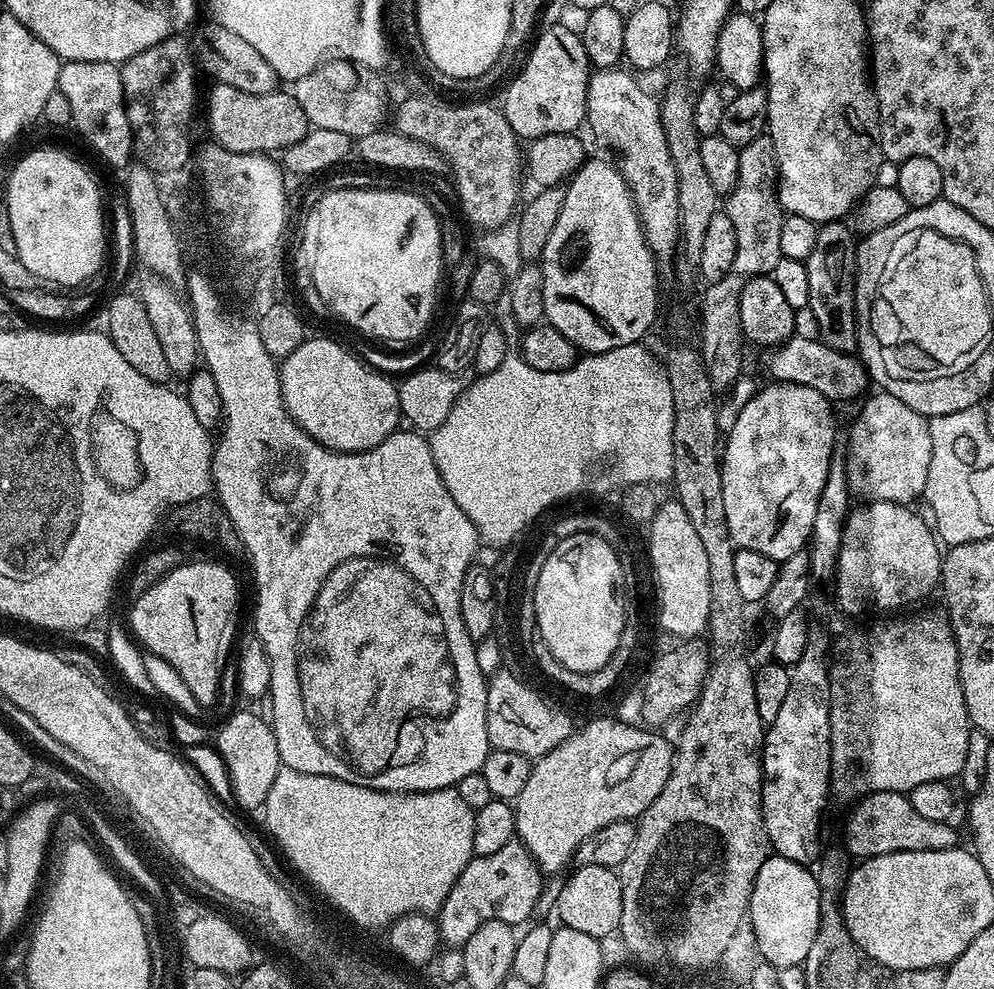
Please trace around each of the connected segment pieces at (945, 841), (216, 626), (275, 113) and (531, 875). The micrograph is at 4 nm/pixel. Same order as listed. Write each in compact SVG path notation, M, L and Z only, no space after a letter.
M875 792L851 805L852 813L844 824L843 847L849 857L867 858L902 850L946 850L957 847L956 832L949 822L930 822L910 806L903 792Z
M212 560L186 562L181 568L175 568L166 578L162 578L150 590L131 601L132 624L130 632L149 653L165 659L186 682L194 698L202 706L208 706L222 692L221 680L224 667L229 663L228 651L232 648L232 619L236 616L236 607L240 604L240 588L236 585L236 576L224 564L215 564Z
M213 83L211 87L206 92L208 128L212 131L211 139L221 148L238 154L283 154L287 148L302 142L308 136L310 125L306 113L291 91L242 94L242 90L234 90L234 86Z
M518 838L506 842L506 846L502 846L502 850L497 850L495 854L473 855L466 870L458 874L458 882L454 882L450 894L446 896L446 902L440 907L438 923L441 941L448 946L462 946L470 938L470 934L478 930L478 926L491 920L513 926L531 921L545 885L545 873L540 871L530 850L526 850L526 846Z

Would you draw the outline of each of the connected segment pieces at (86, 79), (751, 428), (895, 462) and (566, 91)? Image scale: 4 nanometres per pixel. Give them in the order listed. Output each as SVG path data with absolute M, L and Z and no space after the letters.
M64 62L61 63L58 74L57 89L62 94L66 94L66 99L70 101L70 114L72 115L71 127L80 131L80 136L109 164L112 168L129 167L134 156L134 141L132 138L132 127L130 118L126 114L124 105L124 91L122 90L122 78L120 69L115 64L106 62Z
M768 382L765 388L763 385L742 406L734 426L726 433L720 462L722 498L719 503L724 507L727 539L737 549L754 550L754 554L766 554L766 558L777 562L805 551L814 526L814 510L818 510L818 498L822 486L826 486L826 474L837 447L836 416L832 408L833 401L818 394L818 390L779 382Z
M883 390L875 393L877 396L869 395L863 401L864 405L860 408L860 413L856 416L856 421L852 424L852 429L848 432L848 448L846 447L846 474L848 475L848 491L853 497L861 496L859 499L864 502L873 500L885 500L886 502L894 502L895 504L908 504L912 500L920 500L926 490L926 474L930 474L930 454L932 447L930 446L930 426L928 420L914 410L910 410L910 406L906 406L906 402L898 402L898 398L894 398L889 392Z
M556 24L541 31L531 45L532 53L524 69L513 78L504 92L502 111L506 122L521 141L531 142L548 134L575 133L588 115L588 78L590 65L583 39Z

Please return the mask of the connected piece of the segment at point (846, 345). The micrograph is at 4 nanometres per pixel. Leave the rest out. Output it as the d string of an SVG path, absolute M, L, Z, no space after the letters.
M847 223L821 224L816 229L814 250L806 261L806 278L810 278L808 306L818 321L819 340L839 352L855 353L858 349L856 325L856 245L854 232Z

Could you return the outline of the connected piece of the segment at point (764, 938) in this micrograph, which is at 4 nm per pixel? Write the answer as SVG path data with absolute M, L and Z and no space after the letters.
M769 855L768 860L762 862L762 870L758 870L758 878L754 882L750 914L763 963L777 970L803 965L806 954L810 954L814 934L818 934L820 921L820 891L815 875L803 864Z

